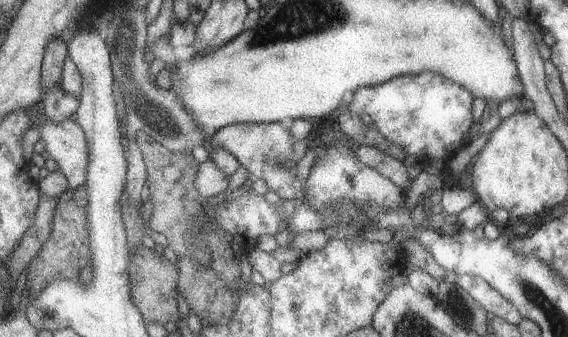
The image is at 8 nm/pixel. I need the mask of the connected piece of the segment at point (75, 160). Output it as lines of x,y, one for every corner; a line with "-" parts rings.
41,110
32,126
38,121
43,121
40,126
39,139
45,144
45,157
56,161
58,170
64,175
69,188
73,189
84,184
87,146
80,125
70,119
60,123
52,122
42,114

